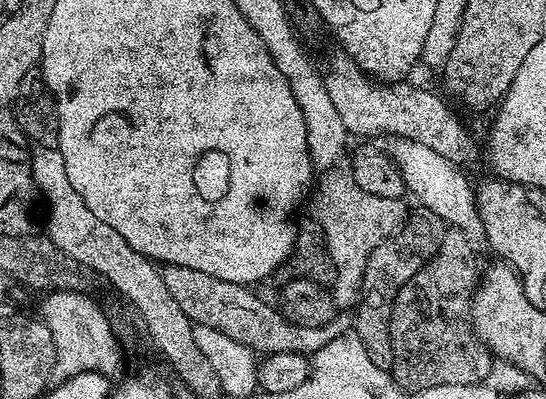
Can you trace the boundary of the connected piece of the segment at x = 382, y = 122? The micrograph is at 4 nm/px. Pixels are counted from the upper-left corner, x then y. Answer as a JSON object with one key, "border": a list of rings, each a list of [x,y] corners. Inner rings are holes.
{"border":[[[335,52],[328,58],[328,71],[322,77],[330,101],[338,108],[342,124],[346,124],[349,135],[388,134],[411,141],[421,141],[434,151],[440,152],[452,163],[465,164],[472,158],[472,138],[460,118],[432,90],[411,86],[411,81],[377,82],[362,68],[356,59],[343,52]]]}

